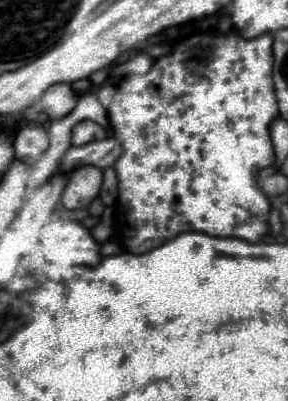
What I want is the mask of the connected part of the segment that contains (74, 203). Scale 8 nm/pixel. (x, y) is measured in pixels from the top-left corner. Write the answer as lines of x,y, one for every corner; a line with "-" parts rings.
83,166
71,172
71,180
63,192
63,206
67,210
87,208
99,194
103,182
103,172
99,168

